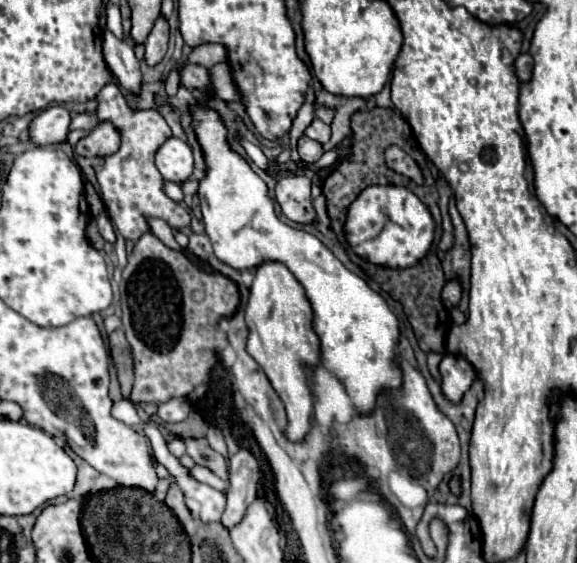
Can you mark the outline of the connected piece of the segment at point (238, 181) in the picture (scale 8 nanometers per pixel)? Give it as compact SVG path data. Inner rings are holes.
M191 105L189 113L207 167L197 195L205 233L213 243L217 259L235 269L257 267L267 259L281 261L289 267L305 287L313 307L313 325L321 339L321 363L345 385L355 411L369 413L379 391L401 387L401 371L397 367L395 351L399 339L397 317L391 313L387 301L375 293L367 281L345 269L345 265L315 235L293 229L275 217L267 185L249 163L231 149L227 125L215 109Z

